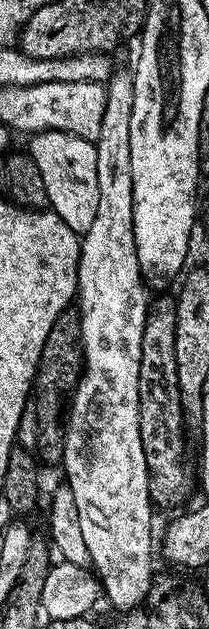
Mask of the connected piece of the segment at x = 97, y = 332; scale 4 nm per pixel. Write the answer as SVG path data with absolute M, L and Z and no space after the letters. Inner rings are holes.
M113 74L112 78L108 80L106 88L106 107L102 116L101 133L98 134L98 139L95 142L98 153L98 213L94 213L94 221L90 224L90 229L80 240L80 264L76 278L78 310L80 312L80 340L84 346L84 370L78 376L76 390L72 392L70 406L66 412L62 470L64 470L65 477L68 478L65 479L66 486L70 489L70 493L74 493L74 501L78 505L78 525L82 525L86 549L90 549L92 567L99 578L103 598L105 600L108 598L117 607L117 612L123 613L141 606L147 600L148 590L154 578L154 570L152 571L152 511L154 512L154 504L150 497L146 453L142 449L142 437L140 436L140 394L138 393L138 369L142 361L142 333L146 329L150 298L148 299L147 293L144 292L146 280L140 273L136 242L134 241L134 181L130 169L130 113L134 101L134 89L132 88L131 74Z

